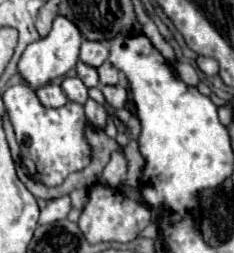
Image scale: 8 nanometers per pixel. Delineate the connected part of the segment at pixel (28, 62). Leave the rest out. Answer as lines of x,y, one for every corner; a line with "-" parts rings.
56,18
50,34
46,38
40,38
38,42
32,42
20,62
18,62
18,74
22,76
24,84
32,90
38,90
46,84
50,84
52,80
60,80
66,76
68,70
72,70
78,62
78,54
80,54
80,30
76,30
76,26
72,26
72,22
68,22
66,18

